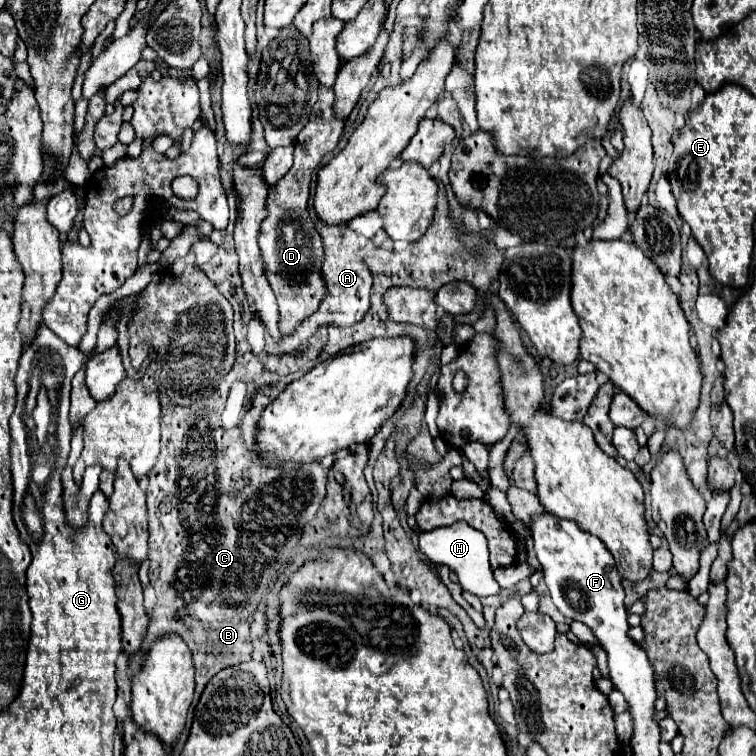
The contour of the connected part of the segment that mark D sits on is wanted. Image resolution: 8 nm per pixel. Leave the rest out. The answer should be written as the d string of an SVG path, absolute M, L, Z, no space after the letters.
M319 88L319 100L313 106L309 124L299 132L295 142L295 162L291 170L269 190L267 216L259 232L259 248L265 260L265 278L269 280L277 304L279 304L279 330L281 334L293 334L297 326L317 312L325 298L325 276L321 276L321 262L325 260L325 248L321 234L309 218L309 188L311 174L321 164L323 156L331 152L343 132L343 120L333 116L333 90Z

